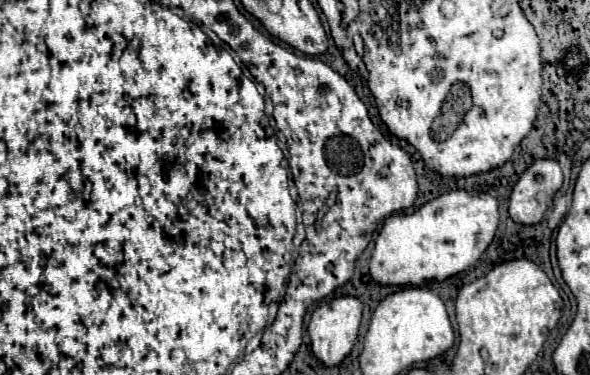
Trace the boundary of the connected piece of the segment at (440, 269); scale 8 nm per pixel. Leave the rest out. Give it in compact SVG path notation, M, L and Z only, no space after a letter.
M448 191L410 215L392 215L384 221L374 253L370 259L370 275L380 285L422 285L424 281L444 281L480 259L486 247L492 243L498 229L498 201L484 191Z

